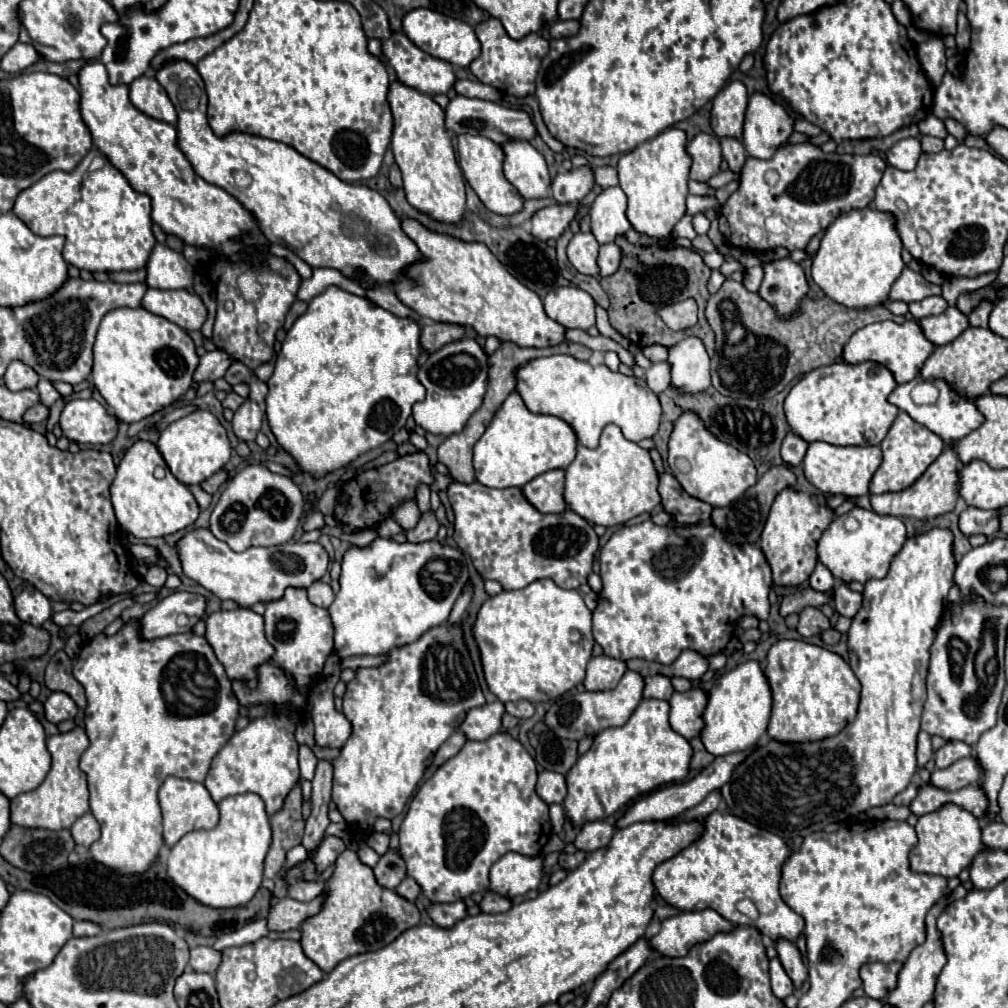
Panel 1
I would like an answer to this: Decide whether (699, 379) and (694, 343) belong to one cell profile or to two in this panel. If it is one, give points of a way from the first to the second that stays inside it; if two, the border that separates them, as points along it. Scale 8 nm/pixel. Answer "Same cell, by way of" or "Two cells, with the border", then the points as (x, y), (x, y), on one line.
Same cell, by way of (702, 361)

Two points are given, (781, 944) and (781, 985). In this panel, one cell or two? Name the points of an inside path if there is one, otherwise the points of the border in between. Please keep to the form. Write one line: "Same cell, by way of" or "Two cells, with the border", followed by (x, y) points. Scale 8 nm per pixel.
Two cells, with the border (778, 957), (797, 991)

